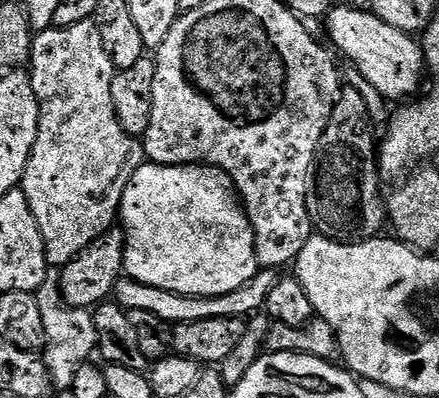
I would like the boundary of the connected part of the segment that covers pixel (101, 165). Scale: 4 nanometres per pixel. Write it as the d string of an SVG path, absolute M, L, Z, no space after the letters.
M95 20L74 23L74 27L66 27L65 29L57 29L55 27L41 29L33 36L30 76L32 79L32 86L34 87L34 95L40 104L40 130L36 136L34 147L30 151L30 159L26 163L22 188L26 199L30 203L30 211L34 211L34 219L38 223L38 231L42 231L42 243L44 244L46 259L48 260L49 266L63 267L70 263L83 248L93 243L94 239L98 239L98 237L102 236L108 229L113 228L120 211L120 198L116 195L113 195L113 197L104 196L106 196L116 184L119 186L122 178L125 175L131 174L132 170L135 169L137 165L145 164L146 158L143 144L141 144L137 138L130 136L130 134L124 131L122 123L114 111L114 99L110 95L110 87L112 86L112 80L114 79L116 70L114 63L110 63L110 55L106 55L106 47L102 47L102 35L98 31Z

